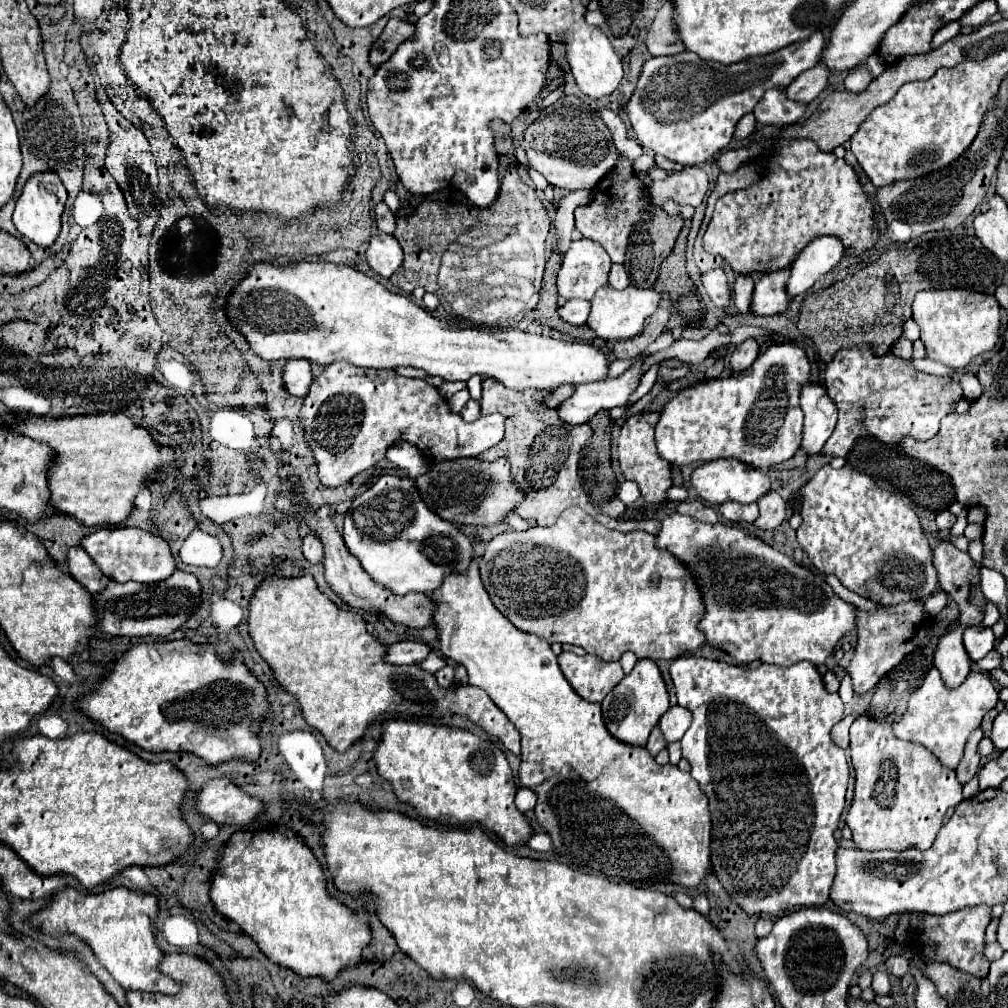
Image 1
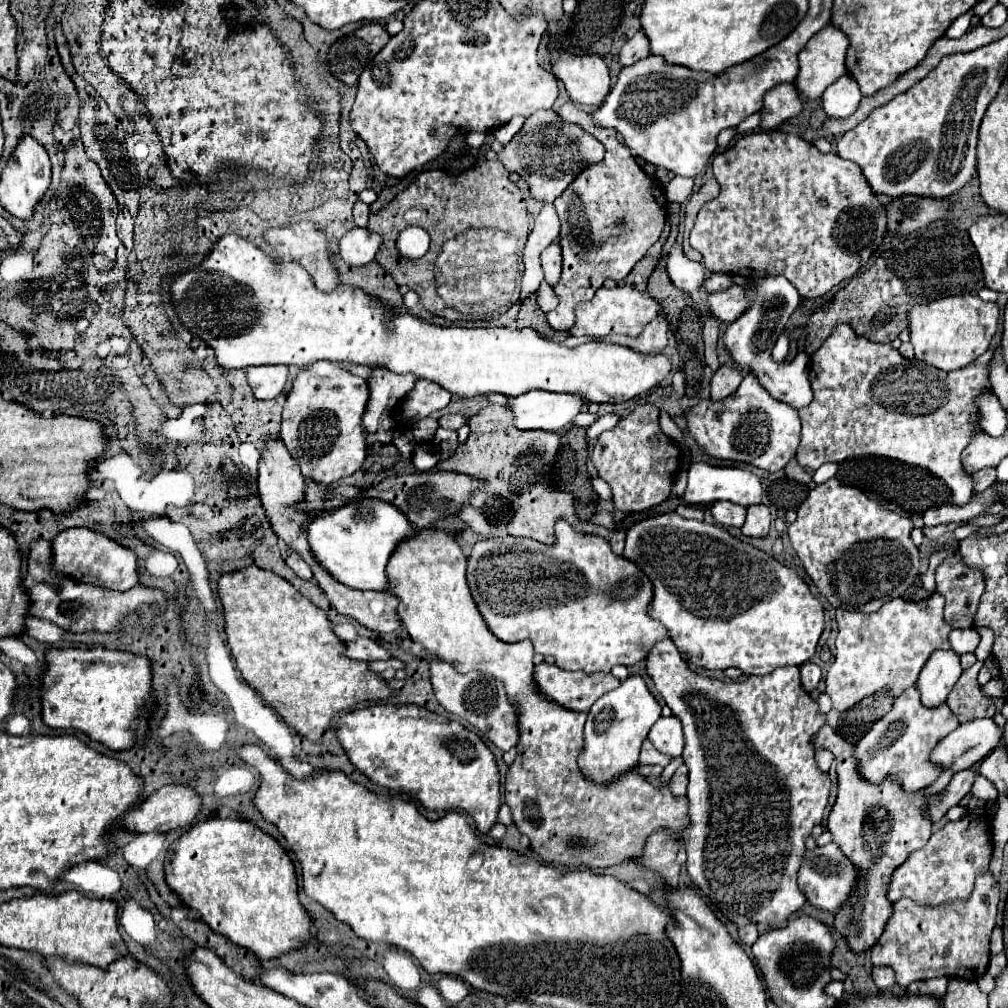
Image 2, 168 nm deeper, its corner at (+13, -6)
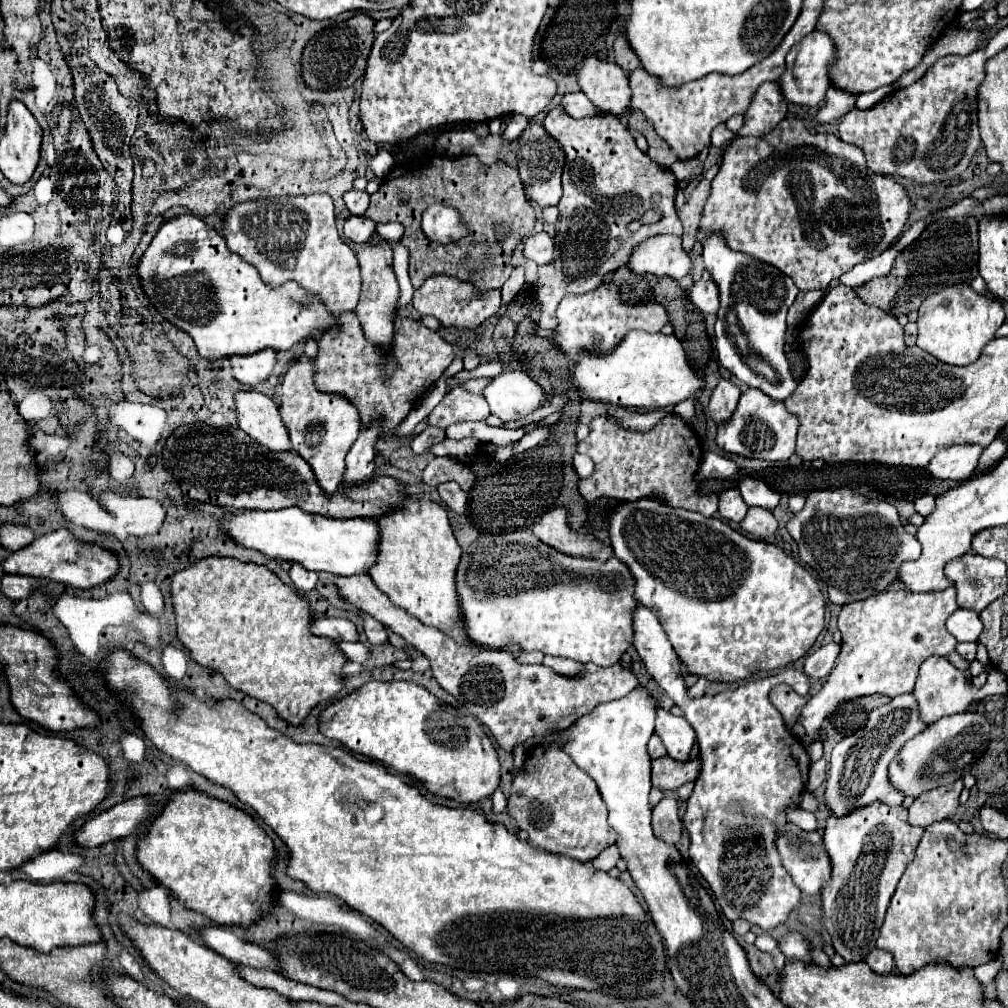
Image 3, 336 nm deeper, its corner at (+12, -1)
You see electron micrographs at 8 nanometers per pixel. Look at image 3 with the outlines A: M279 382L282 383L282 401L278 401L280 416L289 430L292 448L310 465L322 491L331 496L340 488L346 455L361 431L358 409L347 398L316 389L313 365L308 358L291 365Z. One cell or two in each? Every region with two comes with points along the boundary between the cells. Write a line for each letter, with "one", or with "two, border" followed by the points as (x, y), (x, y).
A: one

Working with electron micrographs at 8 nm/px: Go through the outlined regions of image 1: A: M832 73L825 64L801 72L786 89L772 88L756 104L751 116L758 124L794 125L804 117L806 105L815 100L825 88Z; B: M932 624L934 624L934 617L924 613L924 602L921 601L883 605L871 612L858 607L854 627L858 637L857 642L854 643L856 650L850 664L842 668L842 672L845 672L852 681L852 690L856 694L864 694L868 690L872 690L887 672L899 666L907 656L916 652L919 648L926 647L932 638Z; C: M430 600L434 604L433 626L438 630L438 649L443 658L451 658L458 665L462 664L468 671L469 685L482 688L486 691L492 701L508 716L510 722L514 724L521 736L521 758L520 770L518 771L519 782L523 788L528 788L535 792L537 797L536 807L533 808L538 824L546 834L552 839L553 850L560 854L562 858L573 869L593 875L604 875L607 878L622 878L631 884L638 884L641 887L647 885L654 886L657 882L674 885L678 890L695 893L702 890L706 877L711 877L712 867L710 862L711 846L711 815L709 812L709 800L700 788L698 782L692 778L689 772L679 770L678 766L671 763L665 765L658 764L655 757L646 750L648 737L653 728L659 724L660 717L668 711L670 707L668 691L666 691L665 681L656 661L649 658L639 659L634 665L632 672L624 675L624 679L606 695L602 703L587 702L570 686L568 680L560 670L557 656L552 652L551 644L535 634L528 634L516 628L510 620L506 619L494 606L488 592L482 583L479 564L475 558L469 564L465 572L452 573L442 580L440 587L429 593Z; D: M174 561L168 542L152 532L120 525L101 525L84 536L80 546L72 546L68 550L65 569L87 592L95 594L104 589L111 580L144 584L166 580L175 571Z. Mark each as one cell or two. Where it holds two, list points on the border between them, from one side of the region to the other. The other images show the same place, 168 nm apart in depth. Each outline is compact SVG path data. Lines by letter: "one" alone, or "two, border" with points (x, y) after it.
A: two, border (785, 89), (785, 94), (791, 100), (807, 104)
B: one
C: two, border (601, 703), (600, 713), (607, 731), (619, 741), (632, 746), (644, 747)
D: two, border (79, 546), (87, 553), (102, 573), (111, 579)

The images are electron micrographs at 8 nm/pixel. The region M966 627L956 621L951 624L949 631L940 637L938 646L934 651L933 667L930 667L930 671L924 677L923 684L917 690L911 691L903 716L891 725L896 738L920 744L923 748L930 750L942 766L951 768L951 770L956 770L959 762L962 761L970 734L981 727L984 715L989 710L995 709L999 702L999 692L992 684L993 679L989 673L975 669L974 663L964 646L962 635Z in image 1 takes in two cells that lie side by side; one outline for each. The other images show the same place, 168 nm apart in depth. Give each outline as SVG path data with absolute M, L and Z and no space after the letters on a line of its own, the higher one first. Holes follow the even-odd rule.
M957 621L952 623L949 631L938 640L934 651L933 667L940 672L946 688L957 688L975 669L963 643L962 635L966 627Z
M930 667L923 684L911 691L903 716L891 725L894 736L899 740L920 744L930 750L942 766L956 770L962 761L970 734L981 727L984 715L995 709L999 702L999 692L992 682L989 673L974 669L963 684L950 689L944 686L936 667Z

